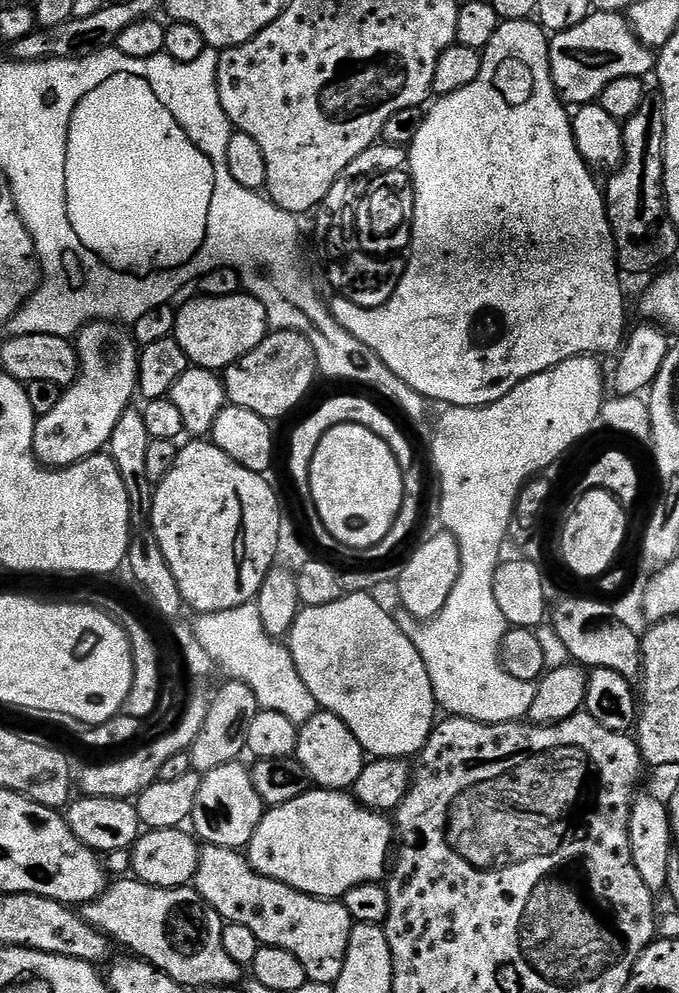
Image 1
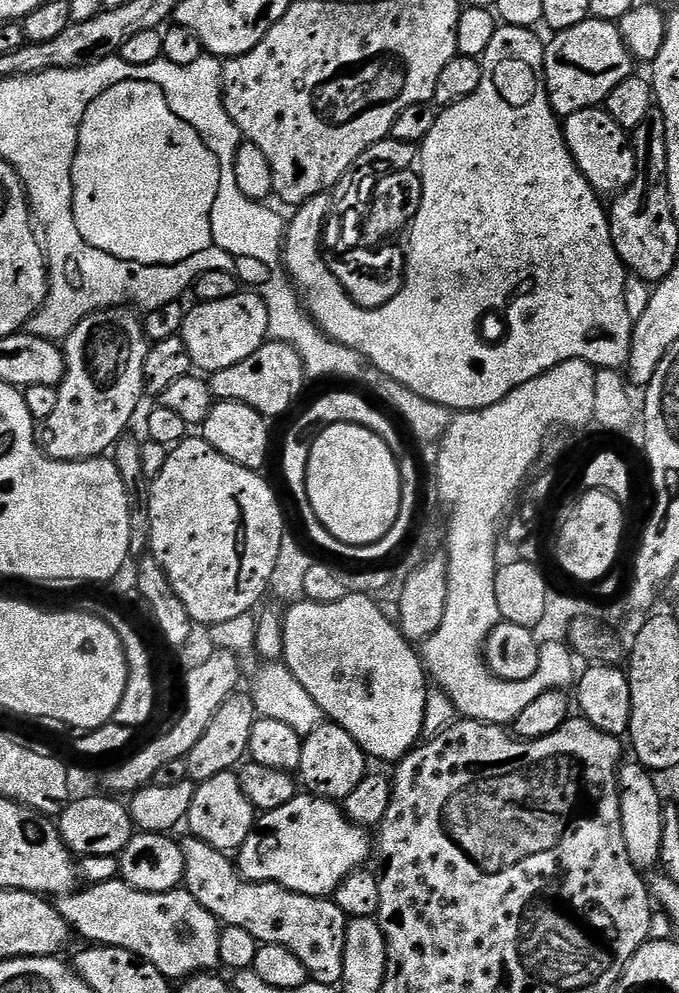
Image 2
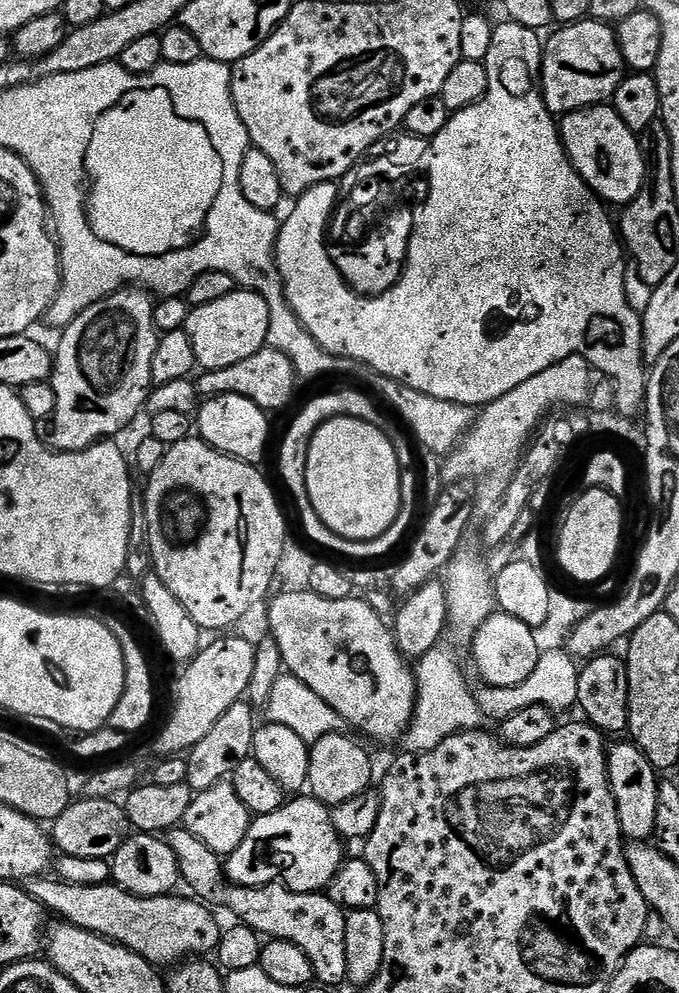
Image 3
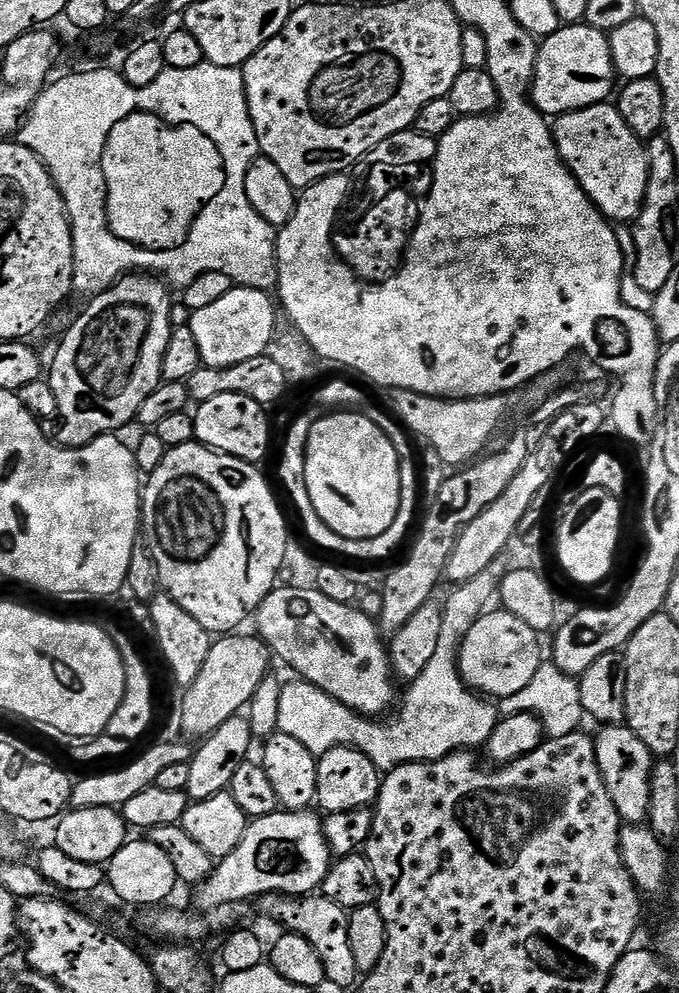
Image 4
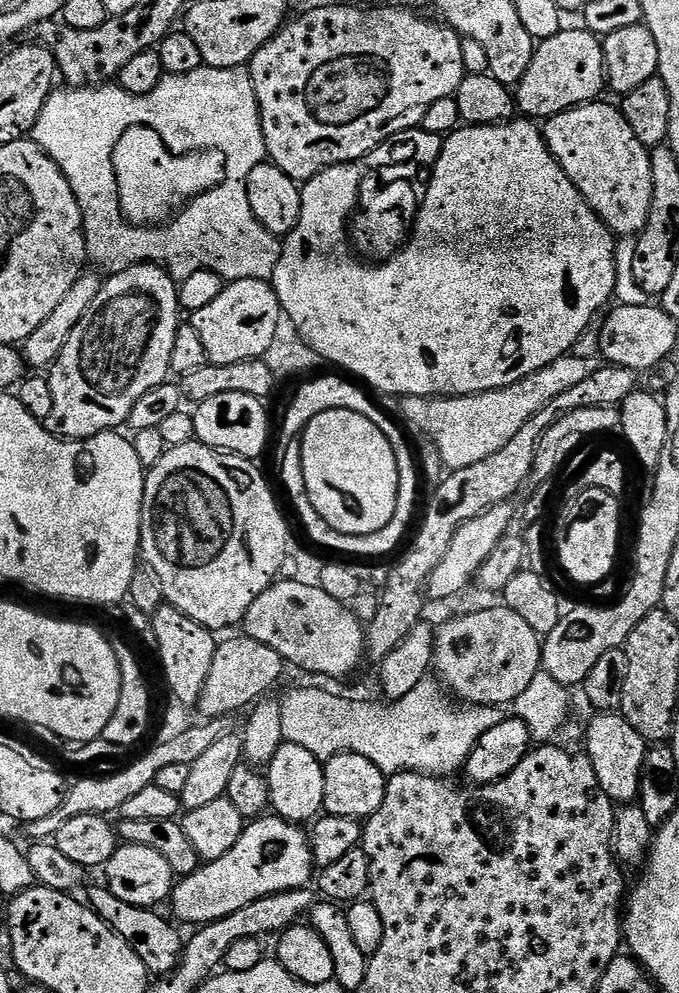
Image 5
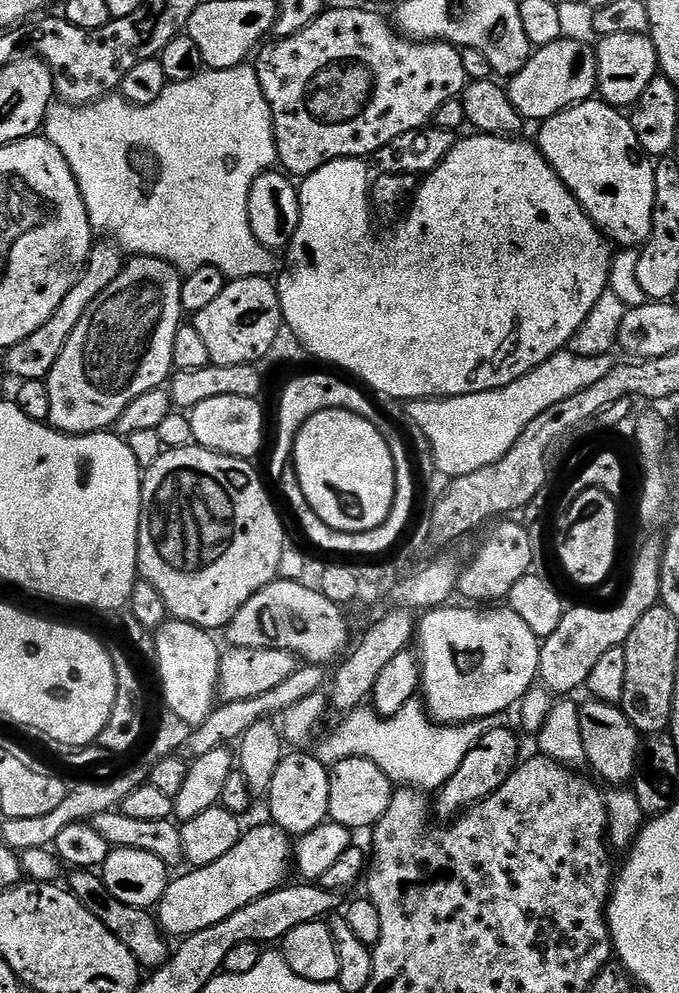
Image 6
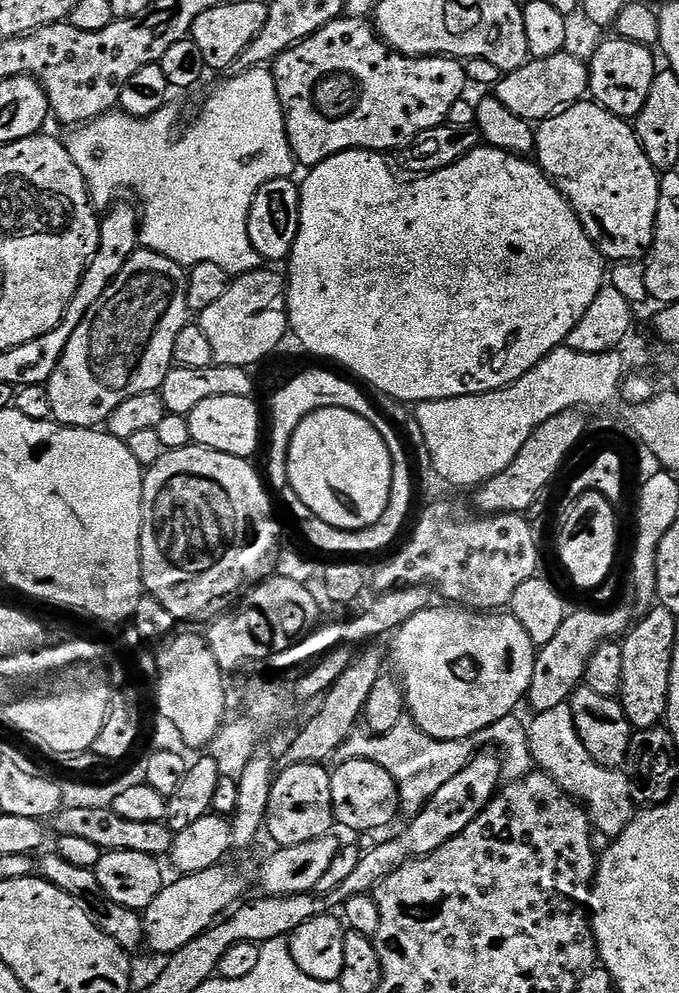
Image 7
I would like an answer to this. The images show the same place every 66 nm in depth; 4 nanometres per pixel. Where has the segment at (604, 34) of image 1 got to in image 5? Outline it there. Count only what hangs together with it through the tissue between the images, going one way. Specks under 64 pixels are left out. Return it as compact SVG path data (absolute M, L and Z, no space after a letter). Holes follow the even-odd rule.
M577 26L577 28L565 27L558 34L554 34L554 38L546 38L535 45L530 66L515 89L514 95L519 111L528 115L525 117L541 116L541 118L547 118L557 116L568 108L576 107L577 104L593 103L599 97L596 95L602 90L605 91L605 88L604 46L601 37Z

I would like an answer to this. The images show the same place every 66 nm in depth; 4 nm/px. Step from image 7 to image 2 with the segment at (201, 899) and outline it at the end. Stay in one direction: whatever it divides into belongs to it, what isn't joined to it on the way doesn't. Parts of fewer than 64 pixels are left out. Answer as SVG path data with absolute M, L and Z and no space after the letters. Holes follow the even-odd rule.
M298 794L286 806L278 806L278 810L263 813L257 819L252 833L239 848L238 871L248 880L280 884L291 892L307 896L331 897L343 880L351 872L363 869L364 864L374 852L374 844L361 825L352 823L344 814L339 803L324 800L321 796Z

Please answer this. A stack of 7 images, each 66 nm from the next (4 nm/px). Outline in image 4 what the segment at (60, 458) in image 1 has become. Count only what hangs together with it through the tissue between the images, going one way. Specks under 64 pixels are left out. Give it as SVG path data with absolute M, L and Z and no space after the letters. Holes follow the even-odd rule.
M125 274L105 292L91 297L81 316L67 325L64 341L52 360L52 373L46 376L58 398L60 429L55 439L69 450L89 444L100 436L119 433L136 420L138 410L150 394L162 383L162 354L174 327L172 296L169 285L152 274Z

